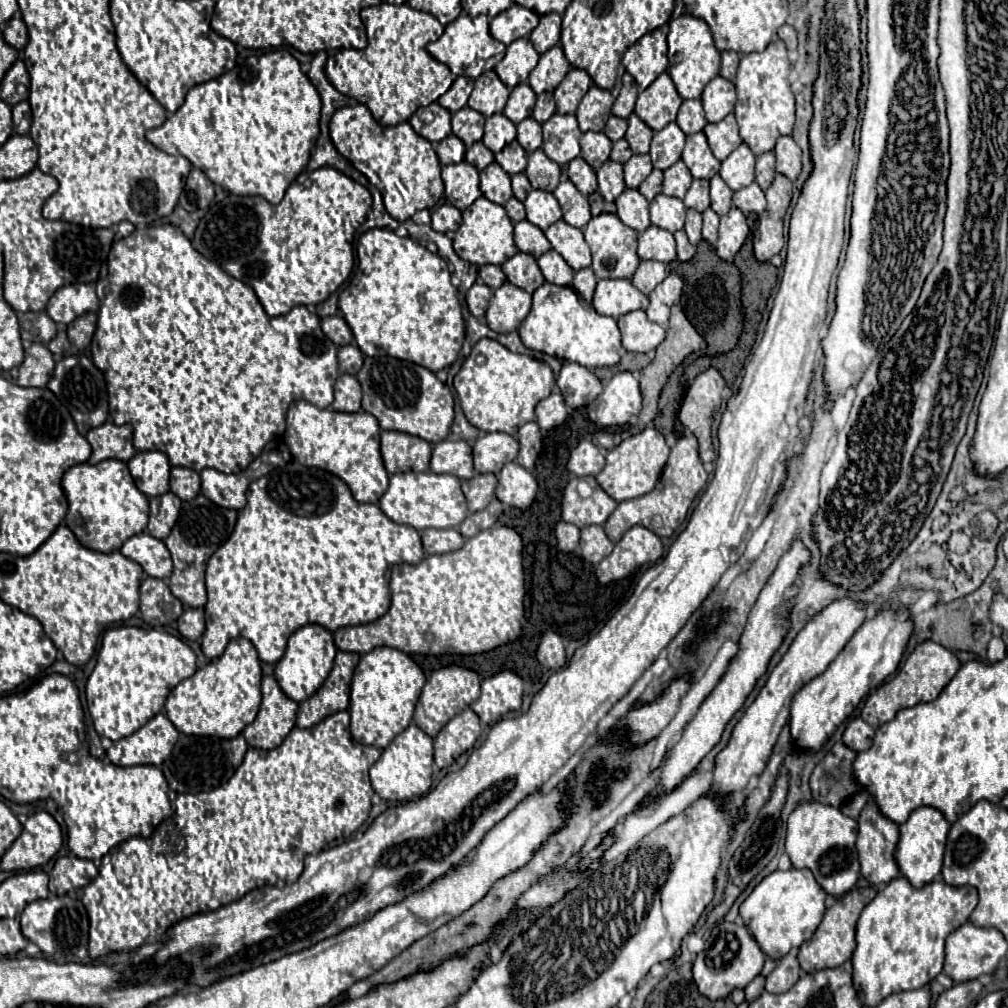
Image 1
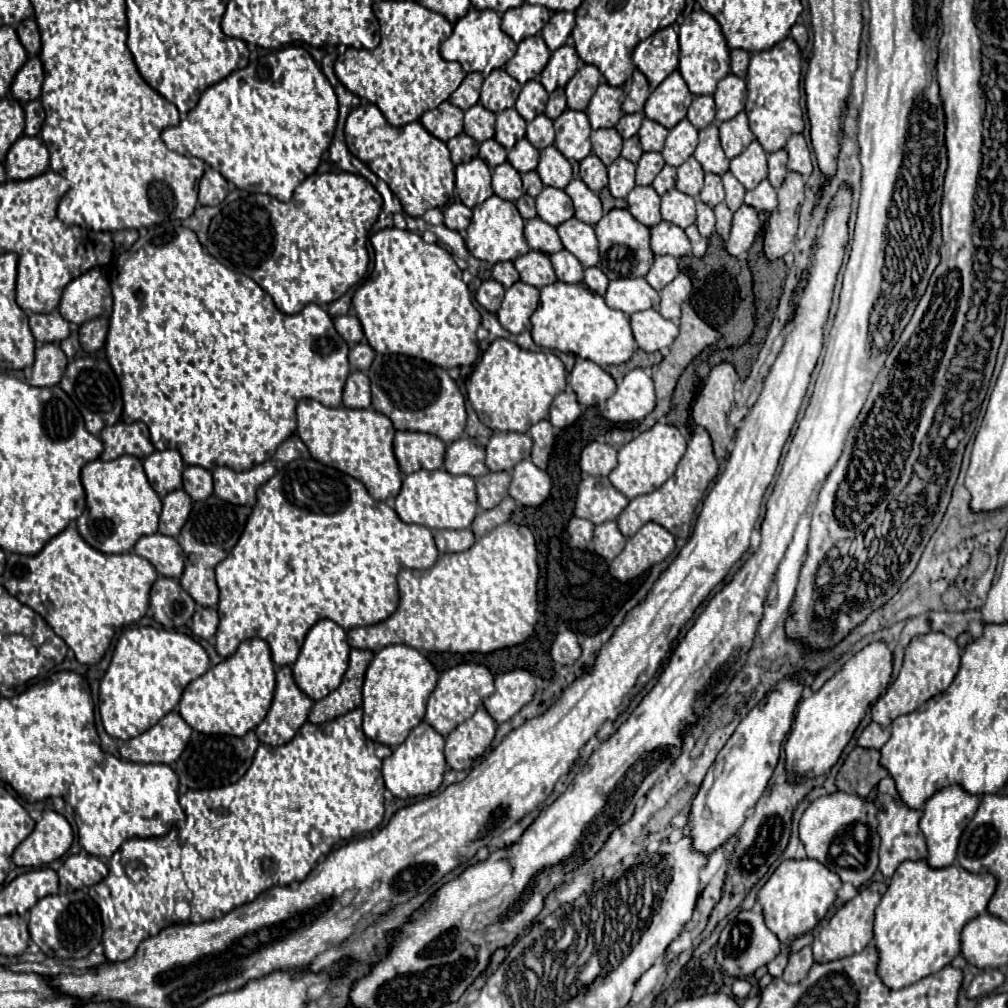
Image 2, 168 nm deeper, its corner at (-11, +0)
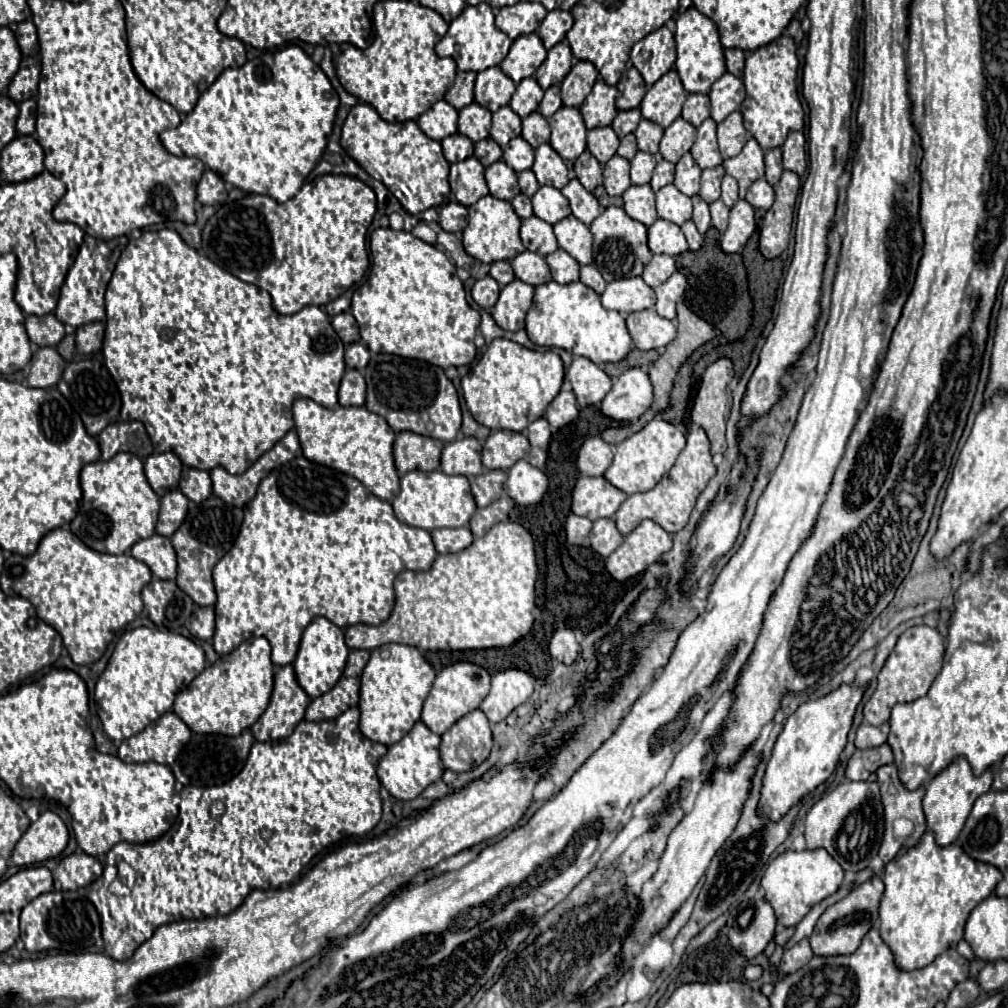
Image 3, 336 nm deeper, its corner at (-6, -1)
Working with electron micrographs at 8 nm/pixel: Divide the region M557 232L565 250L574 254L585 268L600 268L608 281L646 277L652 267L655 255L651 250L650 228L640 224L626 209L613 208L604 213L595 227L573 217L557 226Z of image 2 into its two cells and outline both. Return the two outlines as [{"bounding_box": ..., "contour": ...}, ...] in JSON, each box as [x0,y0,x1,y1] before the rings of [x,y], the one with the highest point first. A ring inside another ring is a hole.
[{"bounding_box":[595,208,654,281],"contour":[[[613,208],[604,213],[598,224],[595,224],[595,234],[599,242],[599,263],[608,281],[620,278],[646,277],[654,261],[651,250],[651,233],[648,226],[640,224],[630,211]]]},{"bounding_box":[557,218,599,268],"contour":[[[570,218],[557,226],[564,249],[578,258],[585,268],[597,266],[599,263],[599,242],[595,234],[595,227]]]}]

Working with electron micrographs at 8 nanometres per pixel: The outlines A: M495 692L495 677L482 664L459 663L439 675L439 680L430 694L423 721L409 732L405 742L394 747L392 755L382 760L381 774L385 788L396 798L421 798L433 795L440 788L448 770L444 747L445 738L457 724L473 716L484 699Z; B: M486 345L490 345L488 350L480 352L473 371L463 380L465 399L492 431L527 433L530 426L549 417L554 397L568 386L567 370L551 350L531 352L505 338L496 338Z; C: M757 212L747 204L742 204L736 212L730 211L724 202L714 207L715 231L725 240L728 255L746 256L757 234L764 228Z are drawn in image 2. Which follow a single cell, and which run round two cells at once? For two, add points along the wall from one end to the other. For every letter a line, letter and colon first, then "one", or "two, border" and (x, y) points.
A: two, border (423, 721), (429, 723), (444, 738)
B: one
C: two, border (733, 212), (730, 227), (727, 241)

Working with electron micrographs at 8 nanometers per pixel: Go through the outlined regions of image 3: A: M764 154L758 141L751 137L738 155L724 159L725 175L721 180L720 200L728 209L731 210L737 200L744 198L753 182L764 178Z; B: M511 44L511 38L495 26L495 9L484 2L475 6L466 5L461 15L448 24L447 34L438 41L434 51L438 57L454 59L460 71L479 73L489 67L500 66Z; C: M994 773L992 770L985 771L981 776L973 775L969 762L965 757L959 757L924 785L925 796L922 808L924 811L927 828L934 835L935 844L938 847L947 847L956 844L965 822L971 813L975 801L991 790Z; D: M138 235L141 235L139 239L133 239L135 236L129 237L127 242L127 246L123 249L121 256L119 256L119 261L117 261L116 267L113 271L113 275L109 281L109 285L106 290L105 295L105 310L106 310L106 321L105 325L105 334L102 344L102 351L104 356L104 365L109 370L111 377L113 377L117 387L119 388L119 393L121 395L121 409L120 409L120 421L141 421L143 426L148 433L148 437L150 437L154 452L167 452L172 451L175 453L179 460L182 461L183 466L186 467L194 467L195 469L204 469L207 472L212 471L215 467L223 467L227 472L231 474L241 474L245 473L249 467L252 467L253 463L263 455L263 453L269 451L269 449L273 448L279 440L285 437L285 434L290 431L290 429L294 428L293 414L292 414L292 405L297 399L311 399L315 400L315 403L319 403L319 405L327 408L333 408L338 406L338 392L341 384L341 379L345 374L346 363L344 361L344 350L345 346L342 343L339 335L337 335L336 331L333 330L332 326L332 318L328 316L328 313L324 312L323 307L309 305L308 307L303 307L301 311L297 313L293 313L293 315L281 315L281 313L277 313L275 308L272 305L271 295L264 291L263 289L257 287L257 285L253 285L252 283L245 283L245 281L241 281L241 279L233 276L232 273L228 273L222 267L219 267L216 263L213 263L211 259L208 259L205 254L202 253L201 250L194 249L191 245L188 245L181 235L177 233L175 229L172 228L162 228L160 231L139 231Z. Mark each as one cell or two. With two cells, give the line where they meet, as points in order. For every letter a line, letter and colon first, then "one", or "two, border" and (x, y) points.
A: two, border (725, 174), (730, 174), (734, 178), (737, 183), (737, 193), (740, 197)
B: one
C: one
D: one

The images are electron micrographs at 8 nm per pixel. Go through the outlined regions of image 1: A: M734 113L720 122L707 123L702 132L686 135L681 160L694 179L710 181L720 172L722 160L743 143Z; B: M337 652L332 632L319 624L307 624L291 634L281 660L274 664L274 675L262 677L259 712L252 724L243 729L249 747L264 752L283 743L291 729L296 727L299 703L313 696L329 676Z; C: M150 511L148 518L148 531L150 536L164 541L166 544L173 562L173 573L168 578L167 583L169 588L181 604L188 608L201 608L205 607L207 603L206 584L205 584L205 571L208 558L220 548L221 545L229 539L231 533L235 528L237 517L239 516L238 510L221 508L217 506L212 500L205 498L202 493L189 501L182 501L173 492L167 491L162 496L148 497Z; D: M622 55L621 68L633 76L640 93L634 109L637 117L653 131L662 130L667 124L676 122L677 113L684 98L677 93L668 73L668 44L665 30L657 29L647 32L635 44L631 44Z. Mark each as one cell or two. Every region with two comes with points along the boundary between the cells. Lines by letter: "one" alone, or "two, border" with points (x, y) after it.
A: two, border (702, 131), (710, 151), (721, 161)
B: two, border (274, 675), (273, 677), (280, 688), (298, 703)
C: two, border (182, 501), (175, 523), (164, 538), (164, 541)
D: two, border (667, 71), (663, 71), (646, 88), (639, 92)

